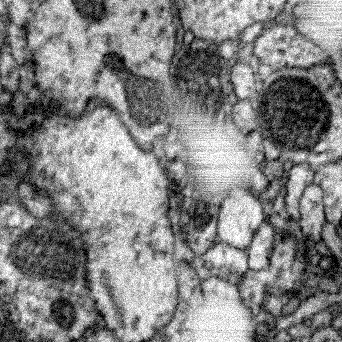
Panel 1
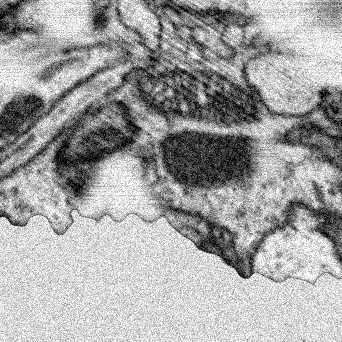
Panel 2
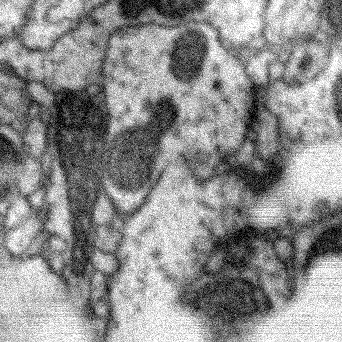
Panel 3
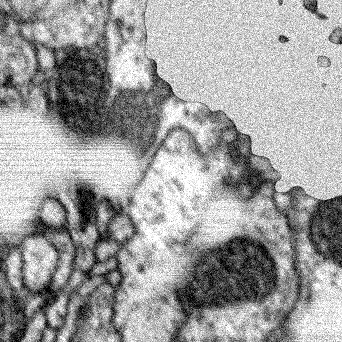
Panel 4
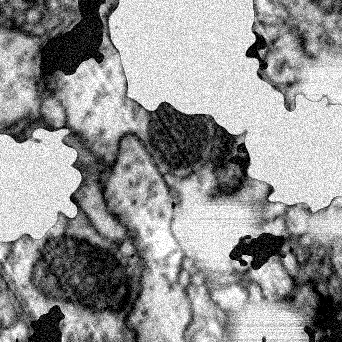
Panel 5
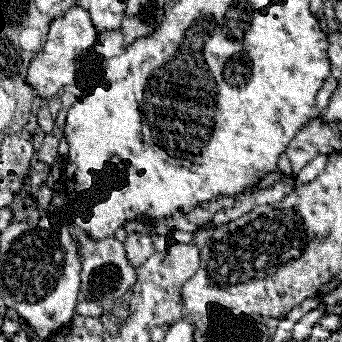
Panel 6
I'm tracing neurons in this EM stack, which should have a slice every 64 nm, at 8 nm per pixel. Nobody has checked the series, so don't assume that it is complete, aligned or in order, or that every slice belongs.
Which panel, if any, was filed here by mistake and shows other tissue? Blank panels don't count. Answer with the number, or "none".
2

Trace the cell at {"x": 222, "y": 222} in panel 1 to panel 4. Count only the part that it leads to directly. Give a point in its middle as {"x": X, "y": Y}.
{"x": 41, "y": 258}

